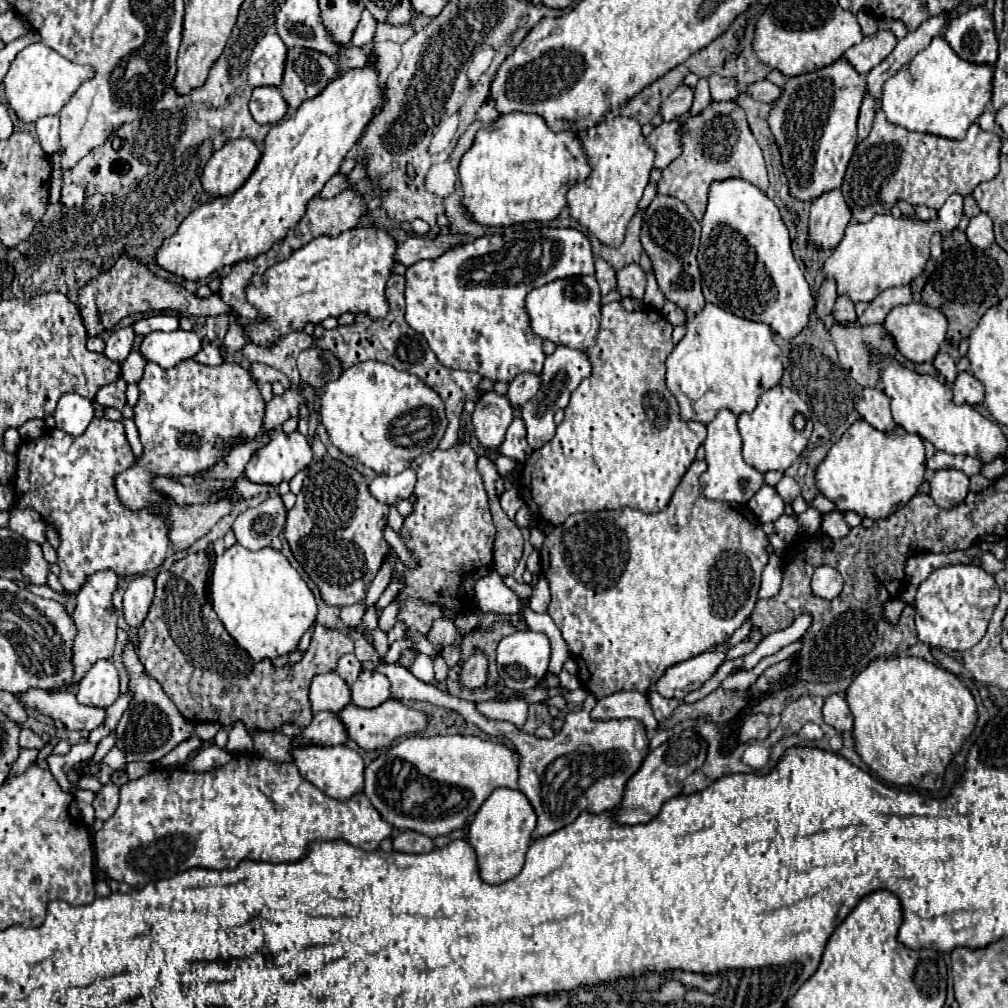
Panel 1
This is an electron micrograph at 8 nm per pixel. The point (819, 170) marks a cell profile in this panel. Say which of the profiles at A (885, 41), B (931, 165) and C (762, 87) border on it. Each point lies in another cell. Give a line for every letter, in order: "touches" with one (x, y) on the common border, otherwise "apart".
A: touches (853, 66)
B: touches (847, 165)
C: touches (779, 96)

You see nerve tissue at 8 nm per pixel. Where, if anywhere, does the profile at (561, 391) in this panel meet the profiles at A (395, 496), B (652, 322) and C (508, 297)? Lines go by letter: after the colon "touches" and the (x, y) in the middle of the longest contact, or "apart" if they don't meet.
A: apart
B: touches (582, 379)
C: touches (543, 364)

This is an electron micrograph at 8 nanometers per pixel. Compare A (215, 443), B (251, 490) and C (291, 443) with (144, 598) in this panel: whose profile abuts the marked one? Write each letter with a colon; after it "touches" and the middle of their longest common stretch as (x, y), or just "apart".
A: apart
B: apart
C: apart

